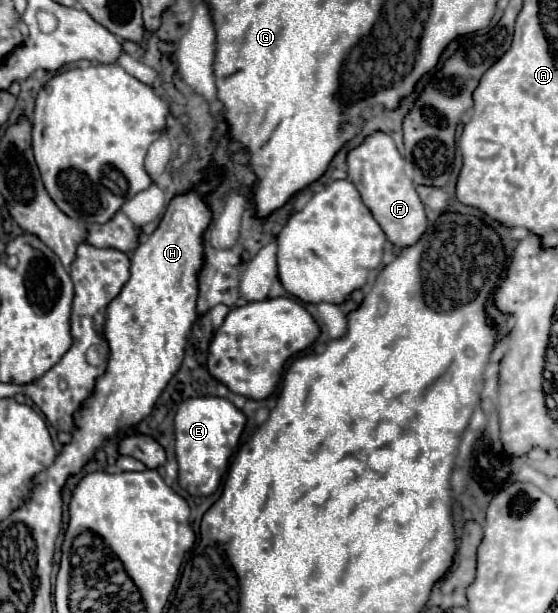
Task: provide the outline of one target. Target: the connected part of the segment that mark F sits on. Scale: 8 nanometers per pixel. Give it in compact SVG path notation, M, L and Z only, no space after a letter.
M386 133L370 135L360 147L348 153L346 165L348 165L348 181L352 181L360 191L362 201L368 205L374 219L384 229L388 241L400 249L414 245L428 227L426 211L420 201L420 195L416 193L414 183L404 171L404 159L398 153L392 137Z

